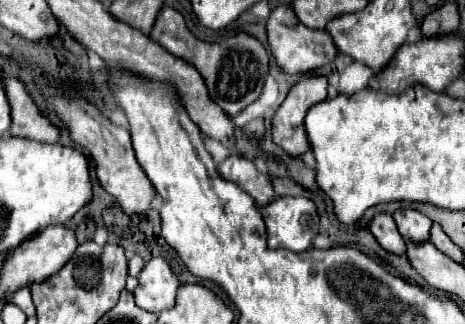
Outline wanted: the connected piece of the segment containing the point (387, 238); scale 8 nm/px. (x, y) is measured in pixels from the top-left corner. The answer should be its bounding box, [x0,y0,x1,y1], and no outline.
[369,213,407,255]

